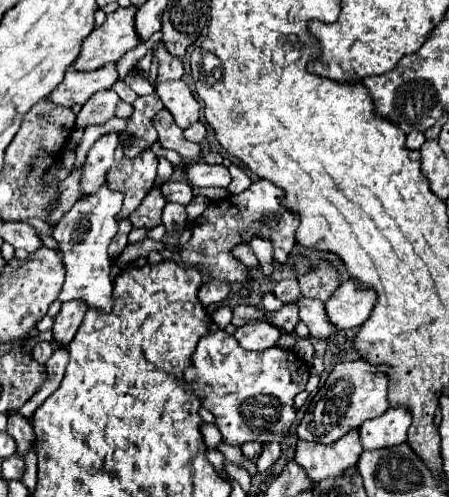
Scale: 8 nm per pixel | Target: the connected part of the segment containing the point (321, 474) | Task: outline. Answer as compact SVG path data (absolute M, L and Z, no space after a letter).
M359 429L349 431L337 443L317 443L317 441L299 441L295 461L301 463L311 481L321 481L327 477L341 475L347 467L357 465L361 455L361 437Z

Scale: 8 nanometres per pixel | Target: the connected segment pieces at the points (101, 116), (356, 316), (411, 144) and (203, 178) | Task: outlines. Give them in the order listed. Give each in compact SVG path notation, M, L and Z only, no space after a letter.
M113 89L95 93L95 95L83 105L83 109L79 111L77 121L75 121L75 127L73 127L73 133L71 133L71 139L73 139L75 143L79 143L81 137L83 137L83 133L85 133L85 127L87 127L87 125L103 125L105 121L113 119L119 101L121 101L121 99L119 99L119 95L117 95Z
M347 279L325 303L329 321L337 329L361 327L377 303L377 293L371 287L361 287L357 279Z
M411 131L411 133L407 135L405 147L409 147L411 151L419 151L423 143L425 143L425 135L423 135L423 133L419 133L419 131Z
M205 161L189 163L185 167L187 181L193 187L223 187L227 189L231 185L231 173L225 165L209 165Z

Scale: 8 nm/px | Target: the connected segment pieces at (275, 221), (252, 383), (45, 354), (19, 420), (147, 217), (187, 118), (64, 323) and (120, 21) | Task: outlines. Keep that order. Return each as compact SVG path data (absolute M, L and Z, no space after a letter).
M257 179L247 191L243 191L239 195L227 195L225 199L211 201L209 209L203 213L203 217L207 221L203 225L197 225L193 229L191 239L181 247L183 263L203 265L203 267L207 267L209 275L213 277L213 281L205 283L199 293L199 299L201 299L201 303L205 303L205 307L213 305L213 303L221 303L229 293L229 283L247 279L245 265L239 261L233 261L231 249L235 245L247 243L253 237L267 237L273 241L275 261L285 263L289 259L293 247L297 245L295 231L299 227L299 217L283 205L283 199L285 199L283 189L275 187L273 183L269 183L265 179Z
M223 329L211 331L197 343L185 381L203 399L203 407L215 415L225 443L243 445L247 441L283 441L295 421L293 397L305 389L309 365L293 351L273 347L267 351L247 351Z
M37 343L37 345L33 347L33 353L31 353L31 357L33 357L35 361L43 363L43 365L49 361L51 355L53 355L53 345L51 345L51 343Z
M9 411L9 413L7 413L7 417L9 417L7 433L9 433L9 435L13 435L13 439L17 439L17 447L19 447L17 455L19 455L19 457L23 457L23 453L31 447L31 443L33 443L33 439L35 439L33 427L31 427L29 419L27 419L27 417L23 417L23 415L21 415L21 413L17 413L17 411Z
M151 187L141 205L131 213L133 227L157 227L161 223L161 213L165 207L165 197L159 187Z
M152 58L149 81L155 84L155 91L161 97L165 109L169 109L169 113L173 115L175 123L181 129L187 129L191 123L199 121L199 113L201 113L201 105L199 101L193 97L191 89L181 81L161 81L157 83L158 61Z
M65 301L59 315L55 317L55 325L53 325L53 343L57 345L69 345L71 339L75 337L81 321L83 321L83 315L87 311L87 303L81 303L81 301Z
M129 5L107 15L105 23L83 39L81 55L73 67L79 71L93 71L105 63L115 63L121 55L139 45L141 39L135 29L135 13L137 7Z

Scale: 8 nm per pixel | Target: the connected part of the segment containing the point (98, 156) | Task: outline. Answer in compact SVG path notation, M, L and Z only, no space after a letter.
M109 133L105 137L101 137L87 153L87 161L85 161L85 195L91 195L93 191L97 191L97 187L101 187L101 183L105 183L105 173L109 171L111 163L113 163L113 153L119 145L117 133Z

